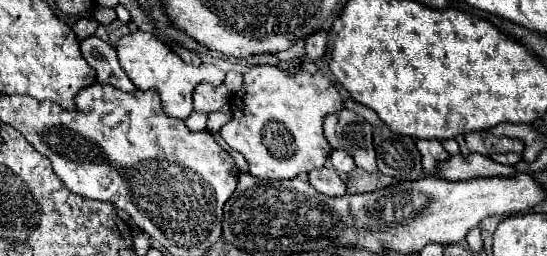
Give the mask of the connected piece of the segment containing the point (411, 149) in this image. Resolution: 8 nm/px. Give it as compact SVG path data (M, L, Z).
M351 98L345 102L347 108L363 116L373 126L373 146L377 152L377 166L381 174L387 174L397 180L417 180L423 178L421 156L415 148L415 140L407 136L393 134L387 124L369 108L353 102Z

